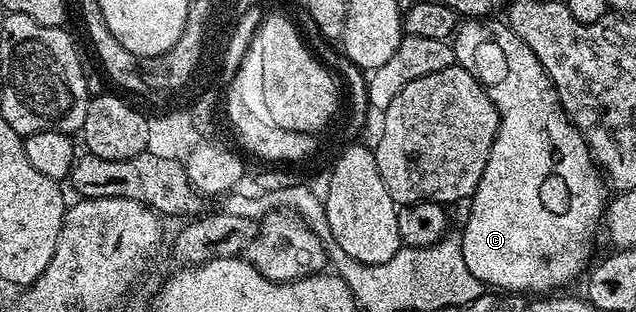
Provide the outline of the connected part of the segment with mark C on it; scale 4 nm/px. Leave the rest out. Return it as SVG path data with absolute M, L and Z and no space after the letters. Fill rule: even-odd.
M481 19L466 20L458 28L455 36L452 38L451 44L456 64L466 69L480 85L485 86L485 94L493 100L493 106L497 108L499 118L497 134L493 140L489 158L487 159L487 167L483 167L483 175L479 179L476 191L468 202L467 208L469 208L469 214L465 217L465 230L460 230L459 233L461 246L463 247L463 259L467 262L467 271L471 271L471 275L475 275L475 279L479 279L482 286L489 287L489 285L494 285L497 288L494 290L497 291L512 291L517 295L545 295L550 291L560 290L557 289L560 285L571 284L581 272L583 272L582 274L586 272L587 266L590 264L589 240L592 239L593 232L599 229L599 226L602 224L603 214L607 208L607 196L605 197L607 186L602 174L599 172L593 156L589 154L589 148L583 139L583 135L576 129L568 115L563 111L563 107L557 98L555 87L547 75L547 71L543 71L543 67L539 63L539 59L535 59L531 47L527 47L527 43L523 43L519 37L516 37L508 24L501 22L500 25L497 19L490 20L488 23Z

